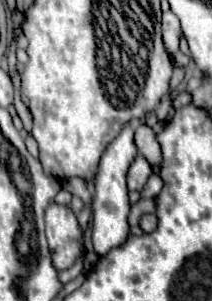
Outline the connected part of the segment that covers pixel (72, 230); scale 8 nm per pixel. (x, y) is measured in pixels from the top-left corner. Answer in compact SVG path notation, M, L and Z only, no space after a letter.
M51 203L45 209L45 225L53 267L65 271L77 261L81 251L81 229L77 217L69 207Z

